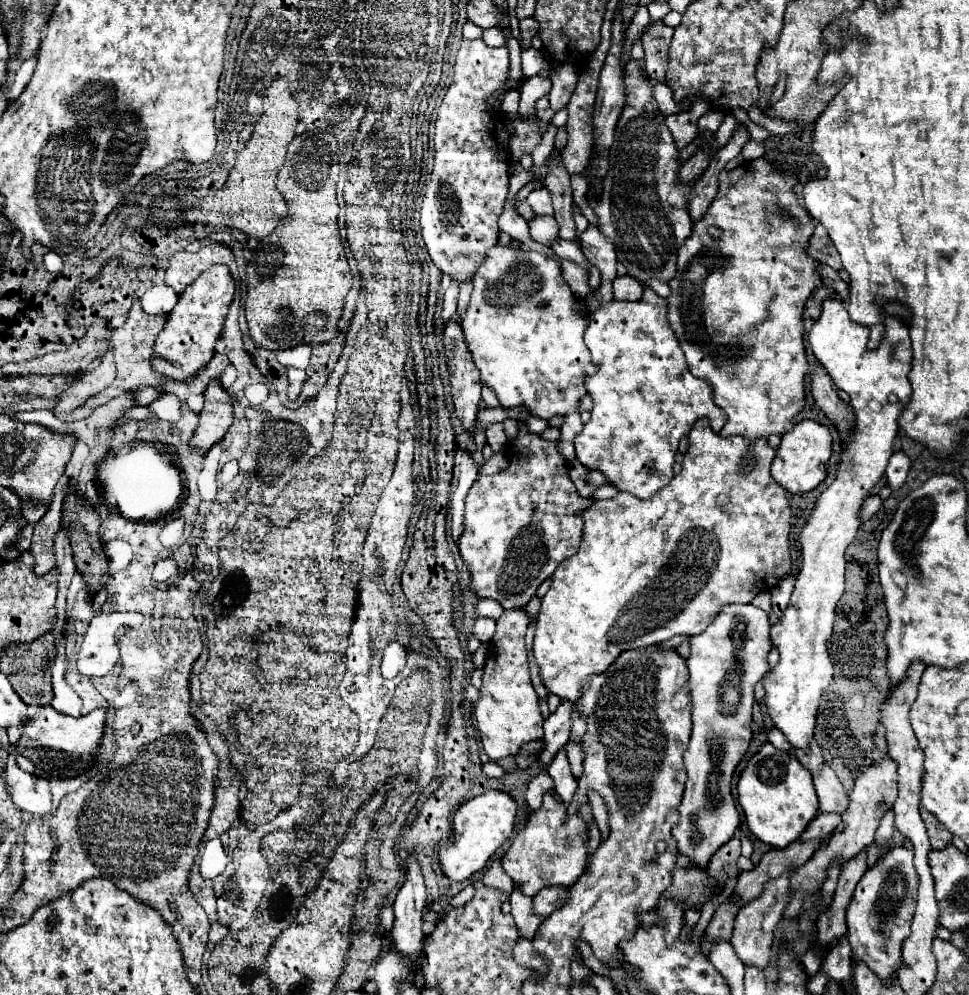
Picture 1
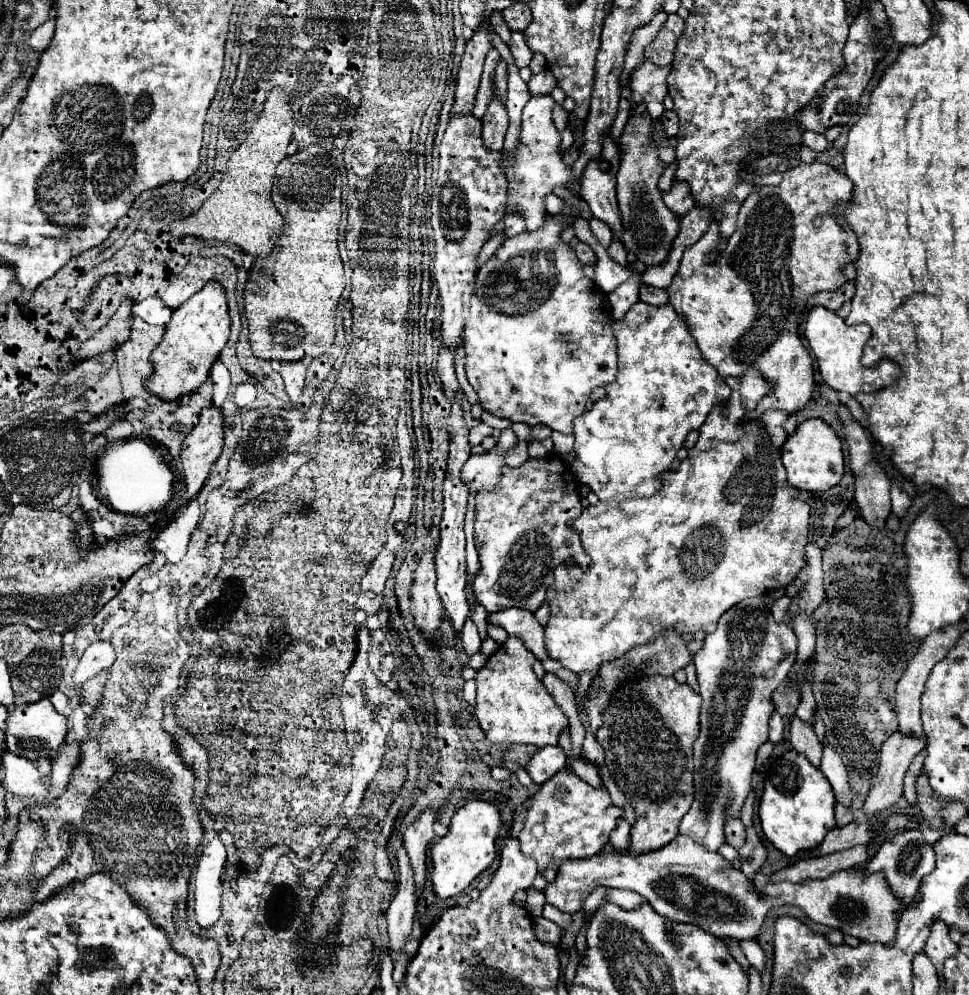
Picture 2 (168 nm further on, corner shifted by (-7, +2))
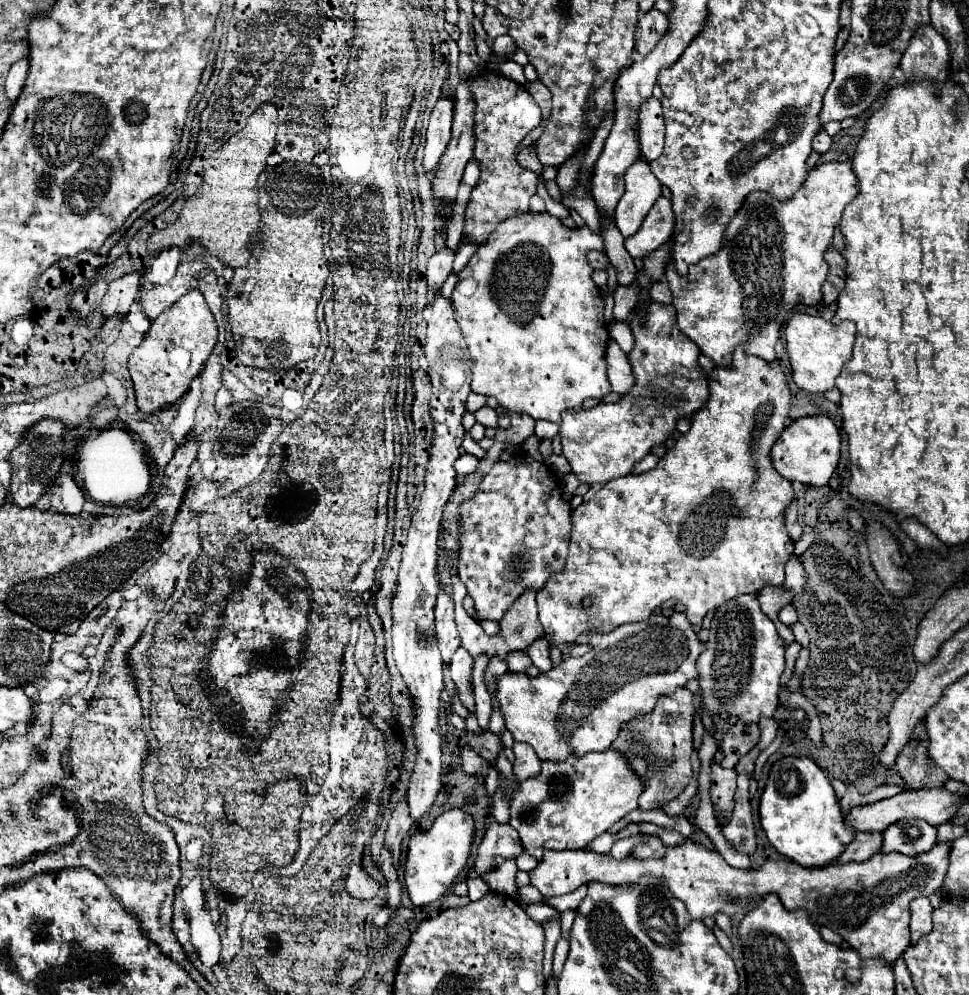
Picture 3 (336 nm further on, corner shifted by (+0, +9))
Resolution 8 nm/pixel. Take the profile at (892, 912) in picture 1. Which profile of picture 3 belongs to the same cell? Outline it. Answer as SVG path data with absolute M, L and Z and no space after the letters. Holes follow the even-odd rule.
M922 819L896 821L884 831L880 853L904 853L918 855L930 851L936 843L936 827Z

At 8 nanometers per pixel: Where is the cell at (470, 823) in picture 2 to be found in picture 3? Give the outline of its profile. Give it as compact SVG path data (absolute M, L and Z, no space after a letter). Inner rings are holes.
M460 807L442 813L428 831L414 833L410 837L408 857L404 863L404 885L408 889L412 903L422 907L442 897L458 879L458 875L466 869L472 845L474 845L474 817Z

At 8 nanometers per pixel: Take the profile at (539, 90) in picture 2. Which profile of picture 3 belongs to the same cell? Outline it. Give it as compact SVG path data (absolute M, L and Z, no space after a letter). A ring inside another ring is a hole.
M536 141L534 143L530 143L528 147L524 147L520 153L518 153L518 163L524 167L524 169L530 169L530 171L534 171L537 175L540 175L543 172L543 166L540 161L536 161L536 155L534 155L534 151L536 151Z

